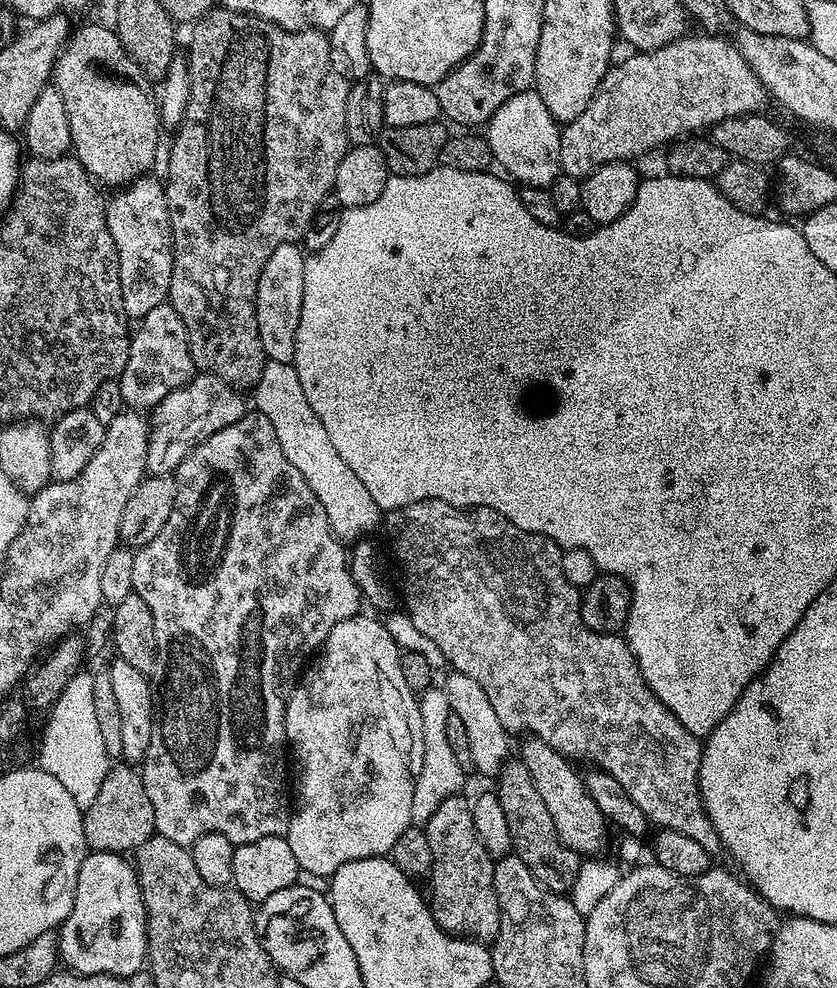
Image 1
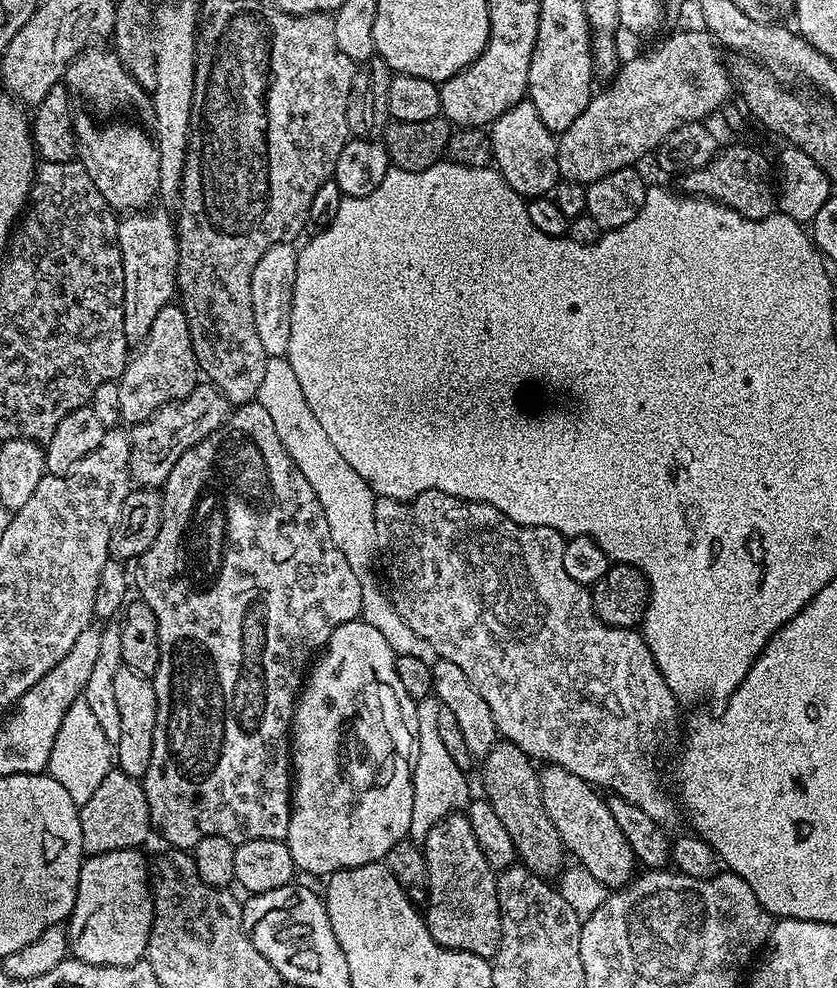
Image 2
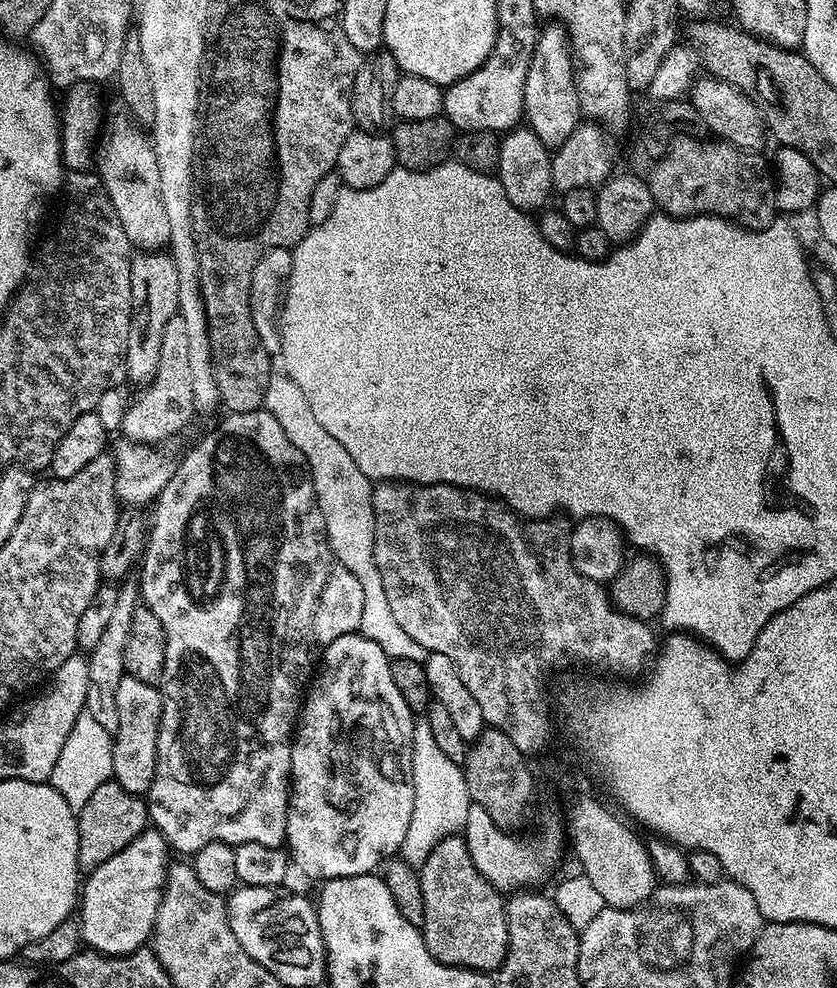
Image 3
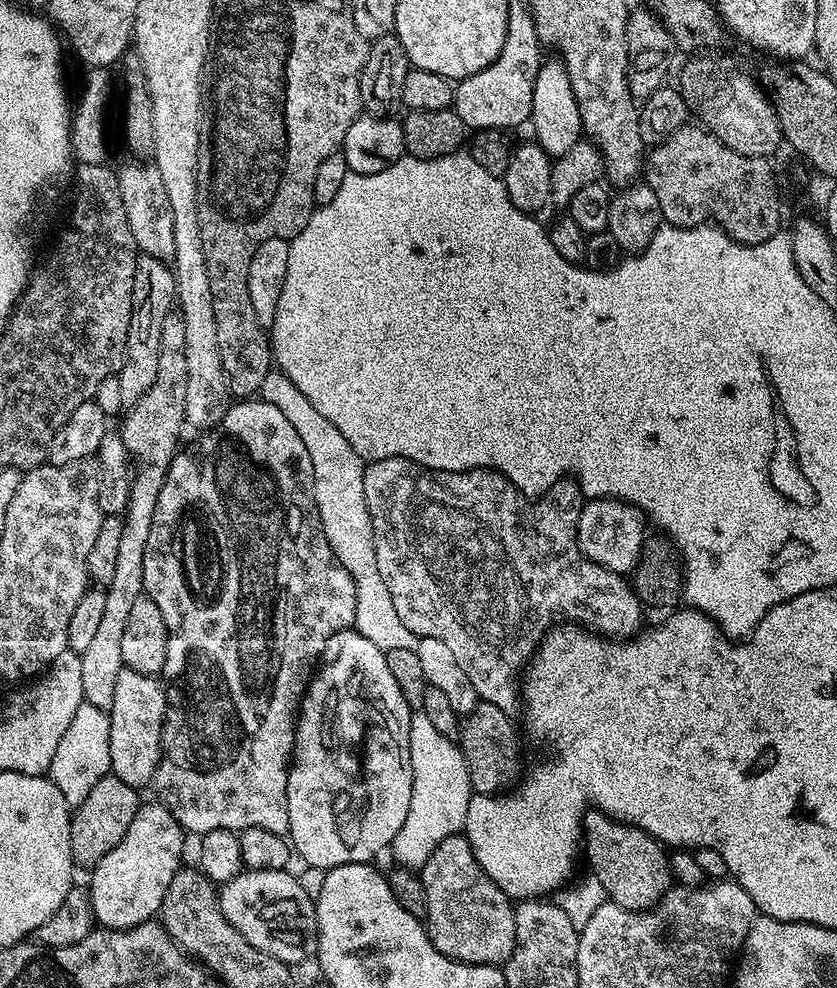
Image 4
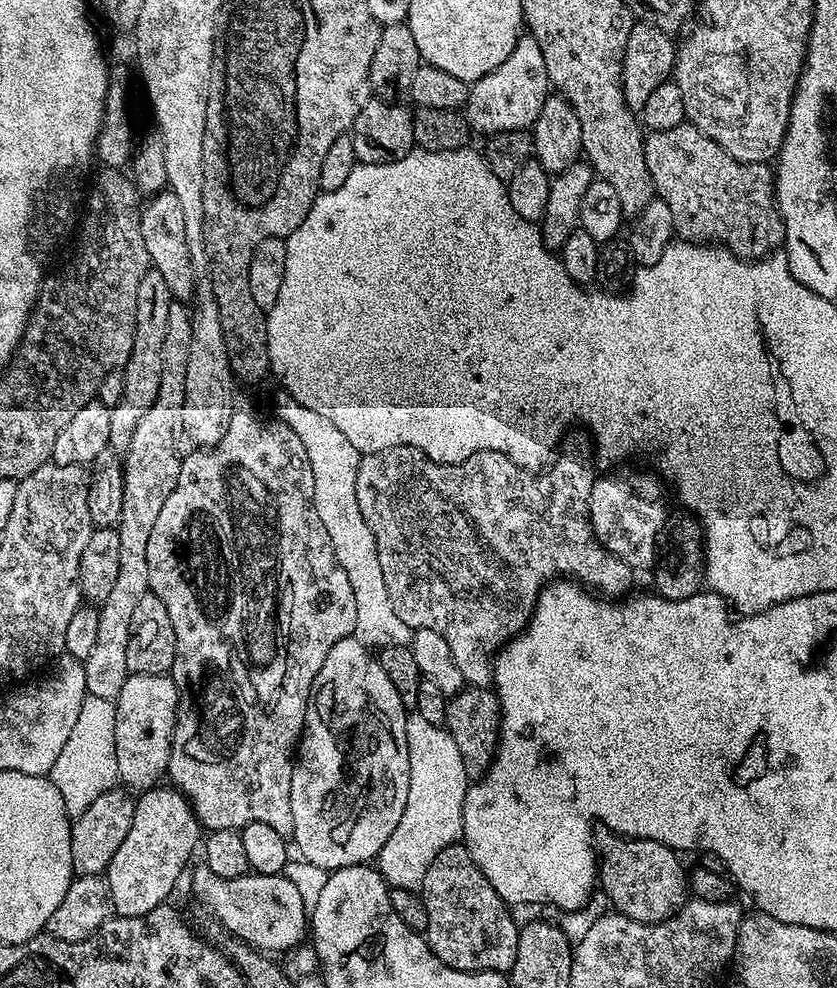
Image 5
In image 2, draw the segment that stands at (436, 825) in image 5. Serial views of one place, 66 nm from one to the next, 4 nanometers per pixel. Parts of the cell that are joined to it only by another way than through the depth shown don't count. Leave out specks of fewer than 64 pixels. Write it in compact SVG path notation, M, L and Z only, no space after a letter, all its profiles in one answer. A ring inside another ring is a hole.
M431 695L416 701L416 743L414 745L414 763L412 765L412 785L414 786L414 814L410 818L408 836L420 842L439 820L453 815L468 800L469 777L450 758L442 737L438 734L438 714L441 703Z

